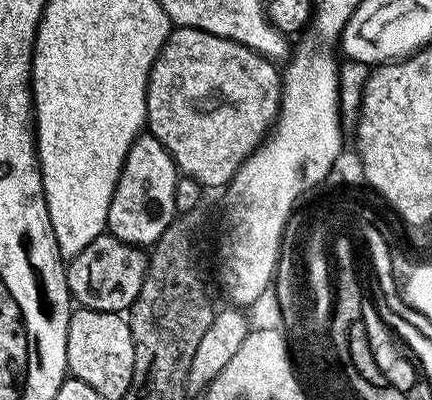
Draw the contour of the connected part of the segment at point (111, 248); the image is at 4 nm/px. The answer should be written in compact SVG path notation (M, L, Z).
M95 235L66 265L70 296L81 308L122 313L140 295L148 257L139 246L129 245L109 235Z

